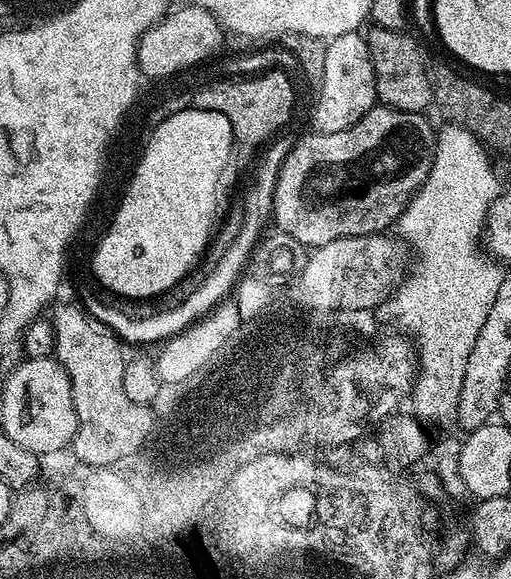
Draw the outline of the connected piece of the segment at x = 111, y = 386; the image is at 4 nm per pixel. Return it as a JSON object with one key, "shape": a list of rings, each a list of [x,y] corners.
{"shape":[[[82,304],[58,305],[49,320],[55,328],[53,356],[71,376],[73,407],[79,420],[73,450],[84,465],[110,466],[111,457],[123,457],[127,449],[143,447],[141,437],[149,429],[153,413],[148,406],[134,403],[123,390],[124,346],[115,332],[87,313]]]}

